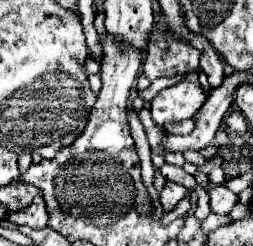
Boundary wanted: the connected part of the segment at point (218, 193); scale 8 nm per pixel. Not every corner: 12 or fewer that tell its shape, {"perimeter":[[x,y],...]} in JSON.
{"perimeter":[[225,185],[209,191],[213,213],[229,215],[237,195]]}

